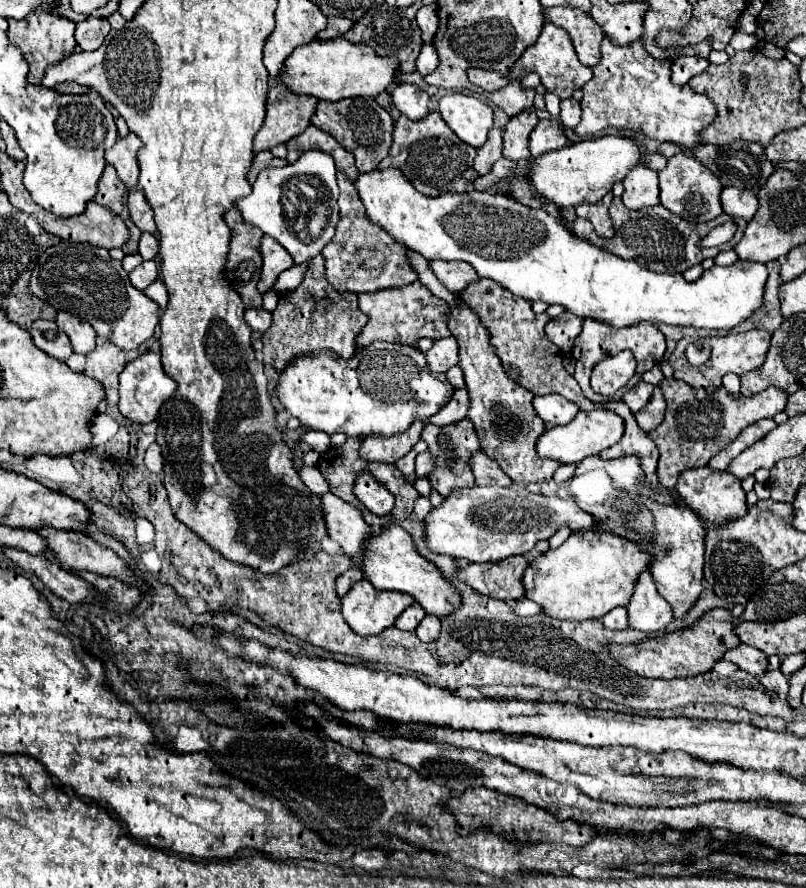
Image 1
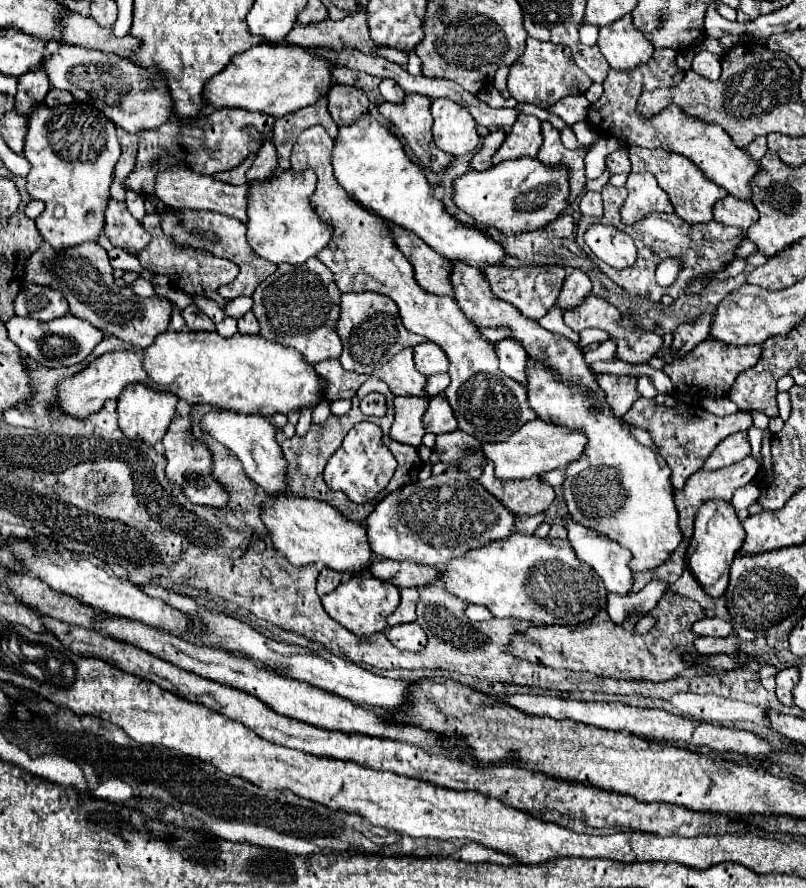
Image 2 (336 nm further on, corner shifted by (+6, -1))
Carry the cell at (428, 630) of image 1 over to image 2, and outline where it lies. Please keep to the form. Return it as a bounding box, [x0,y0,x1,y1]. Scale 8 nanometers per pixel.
[384,623,426,651]

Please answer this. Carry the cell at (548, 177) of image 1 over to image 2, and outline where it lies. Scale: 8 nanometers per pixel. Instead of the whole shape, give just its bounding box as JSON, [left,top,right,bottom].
[454,157,568,235]

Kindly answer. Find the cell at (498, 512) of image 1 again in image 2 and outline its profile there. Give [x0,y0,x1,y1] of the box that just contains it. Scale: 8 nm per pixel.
[364,469,514,567]

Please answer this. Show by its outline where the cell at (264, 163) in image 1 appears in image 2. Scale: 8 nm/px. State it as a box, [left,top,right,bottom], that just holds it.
[214,153,256,185]

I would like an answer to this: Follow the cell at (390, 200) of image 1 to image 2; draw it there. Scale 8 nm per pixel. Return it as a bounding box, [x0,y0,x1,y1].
[332,113,506,267]

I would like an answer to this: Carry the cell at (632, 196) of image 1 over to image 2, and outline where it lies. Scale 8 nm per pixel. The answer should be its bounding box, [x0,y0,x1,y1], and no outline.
[620,173,674,225]

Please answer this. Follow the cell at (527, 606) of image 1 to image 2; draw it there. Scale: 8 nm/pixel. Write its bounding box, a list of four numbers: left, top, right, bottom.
[464,605,492,621]

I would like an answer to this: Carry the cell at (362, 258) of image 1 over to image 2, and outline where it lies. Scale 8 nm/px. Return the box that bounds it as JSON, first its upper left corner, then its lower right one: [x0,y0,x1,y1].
[290,125,534,443]

